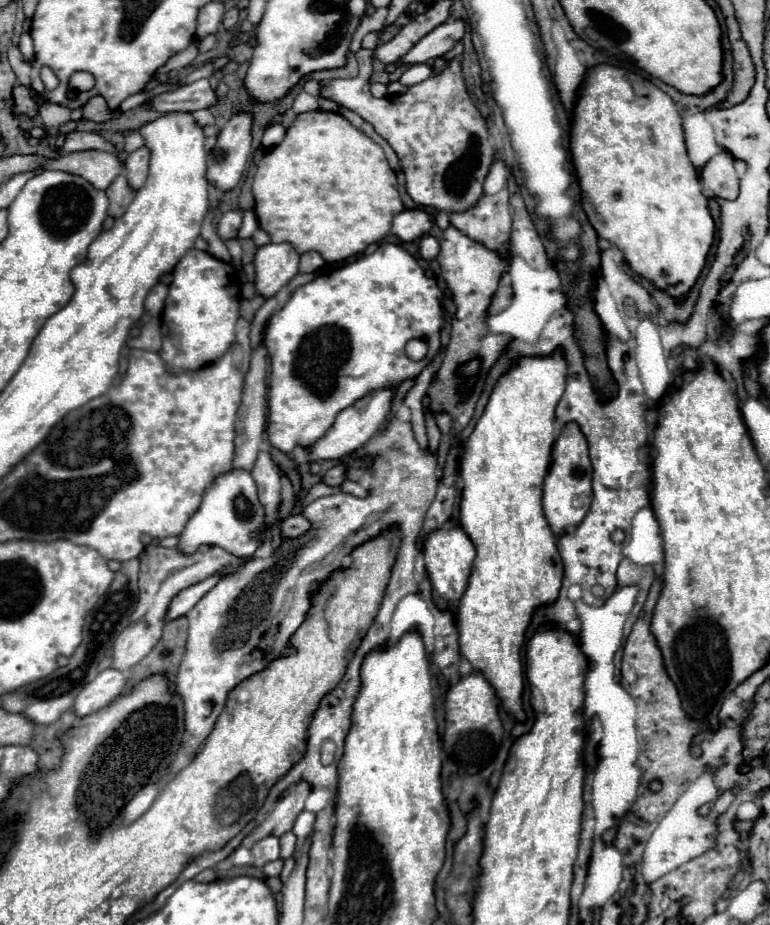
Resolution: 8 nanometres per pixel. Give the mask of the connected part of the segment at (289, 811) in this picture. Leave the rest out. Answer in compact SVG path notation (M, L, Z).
M300 782L296 786L290 786L284 796L274 804L272 812L268 814L268 818L264 822L260 822L242 842L240 846L244 848L252 848L260 838L264 836L282 836L284 832L292 830L292 824L296 820L296 816L302 812L304 808L304 800L308 798L308 794L312 792L310 784Z

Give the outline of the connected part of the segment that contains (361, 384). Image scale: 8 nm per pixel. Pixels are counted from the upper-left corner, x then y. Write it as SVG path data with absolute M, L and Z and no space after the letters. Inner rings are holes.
M382 244L382 246L378 246L378 250L374 254L368 254L364 258L360 258L360 260L356 260L352 264L346 264L342 268L336 268L336 270L332 270L328 274L320 274L312 282L296 288L296 292L292 294L292 298L286 302L286 306L268 320L266 330L264 330L264 342L266 342L268 352L270 352L270 390L268 390L268 414L270 416L268 416L268 430L266 430L270 444L274 448L278 448L280 452L284 452L284 454L292 454L294 452L294 446L310 448L334 424L336 414L340 410L352 406L356 400L360 400L362 396L366 396L372 390L398 386L406 378L416 378L420 374L420 370L424 366L428 366L432 362L432 358L438 354L438 350L440 350L440 326L444 322L440 298L442 298L442 292L436 286L436 280L434 278L426 278L424 276L424 270L420 268L420 264L402 246L398 246L398 244ZM422 336L428 338L428 354L426 354L424 360L414 362L414 360L410 360L406 356L404 346L406 346L408 340L422 338Z

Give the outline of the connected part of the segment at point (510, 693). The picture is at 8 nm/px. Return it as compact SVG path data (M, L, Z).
M558 348L546 356L522 356L512 368L498 378L492 388L484 414L474 426L474 432L462 446L460 458L460 526L476 546L476 560L468 580L468 588L458 602L456 626L460 636L460 654L482 672L496 688L502 706L516 718L524 720L522 712L522 662L520 646L530 624L532 612L540 604L550 604L558 598L562 584L562 560L556 548L556 538L542 512L542 482L550 466L552 444L560 435L555 418L556 404L564 394L568 362Z

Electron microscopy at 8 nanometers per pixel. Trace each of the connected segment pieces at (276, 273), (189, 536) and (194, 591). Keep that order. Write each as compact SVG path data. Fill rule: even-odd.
M270 242L260 246L254 256L256 294L262 298L272 298L298 274L298 260L300 256L290 244Z
M232 468L224 476L216 476L214 484L204 490L200 508L188 518L184 532L178 534L178 550L182 554L194 554L200 546L220 546L242 560L250 560L262 544L264 532L264 508L258 500L256 482L248 470Z
M222 574L210 576L210 578L206 578L204 582L198 582L198 584L194 584L194 586L190 586L190 588L178 592L178 594L170 600L166 618L174 620L174 618L180 618L180 616L188 614L188 612L198 604L198 600L200 600L200 598L202 598L202 596L204 596L218 580L220 580L220 576L222 576Z

